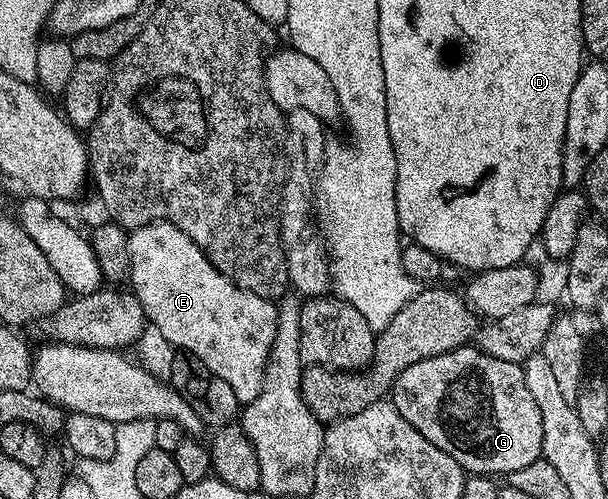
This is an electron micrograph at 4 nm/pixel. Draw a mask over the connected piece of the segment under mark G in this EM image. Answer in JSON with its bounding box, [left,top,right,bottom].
[390,345,542,475]

